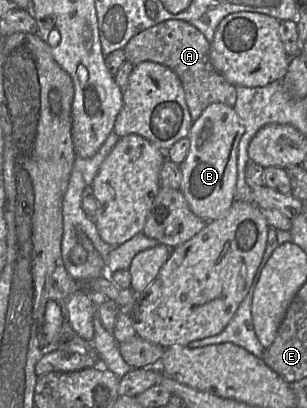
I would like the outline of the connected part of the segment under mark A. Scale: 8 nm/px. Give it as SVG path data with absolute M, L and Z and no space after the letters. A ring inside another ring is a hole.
M180 19L160 22L133 36L124 47L126 60L134 66L153 61L172 69L182 82L185 100L193 122L212 103L222 103L234 107L236 87L229 83L210 61L210 42L193 25Z

